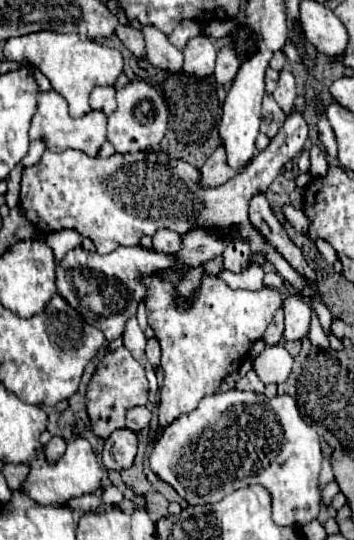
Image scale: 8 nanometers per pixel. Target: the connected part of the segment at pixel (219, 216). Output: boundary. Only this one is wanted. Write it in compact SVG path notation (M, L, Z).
M302 114L286 116L280 132L262 152L258 152L246 170L218 188L198 188L198 168L184 160L174 160L164 152L140 150L114 154L102 160L72 148L64 152L46 150L38 164L28 166L22 172L20 212L40 232L56 232L62 228L78 230L84 238L94 242L98 254L108 254L118 246L138 244L142 234L152 236L158 228L186 234L194 224L214 230L238 224L234 238L248 238L254 250L264 238L250 228L248 204L254 192L264 192L284 164L300 154L306 138L308 124Z

